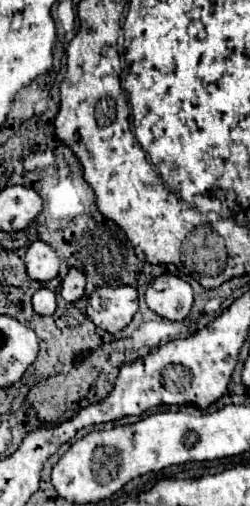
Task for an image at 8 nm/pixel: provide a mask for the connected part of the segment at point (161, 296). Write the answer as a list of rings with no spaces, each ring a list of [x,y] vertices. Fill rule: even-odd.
[[[162,273],[148,285],[146,303],[160,317],[182,321],[192,307],[192,287],[174,273]]]

